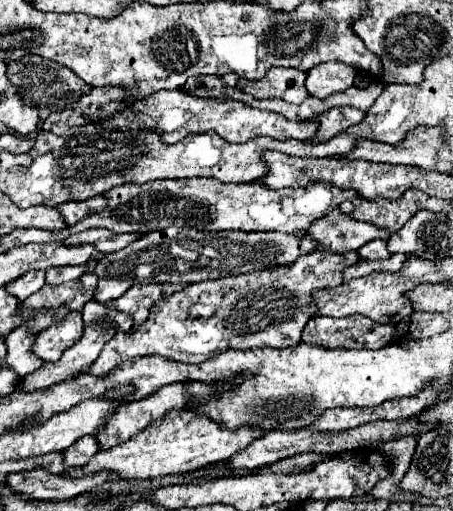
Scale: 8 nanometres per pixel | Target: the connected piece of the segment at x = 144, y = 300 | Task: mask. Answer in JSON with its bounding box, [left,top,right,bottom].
[108,283,187,325]

